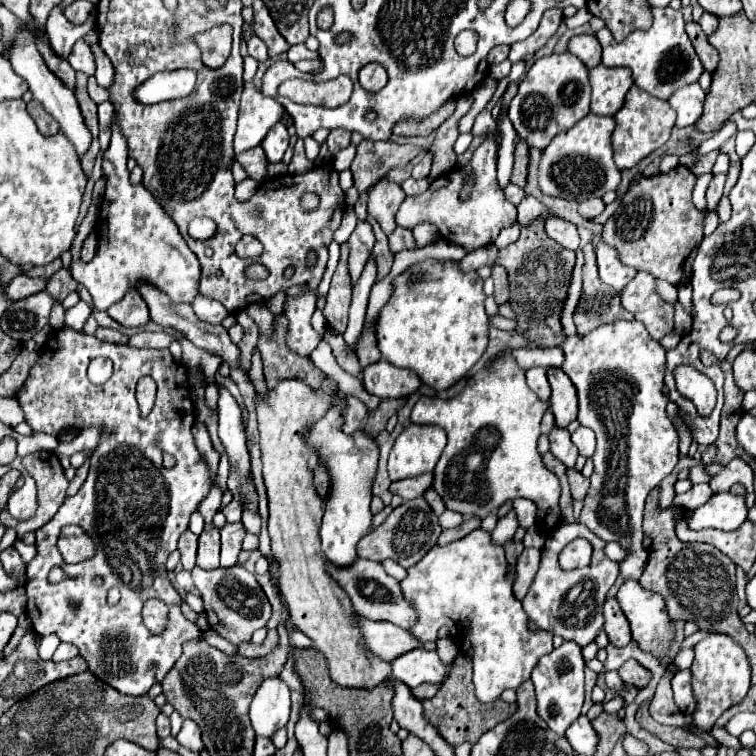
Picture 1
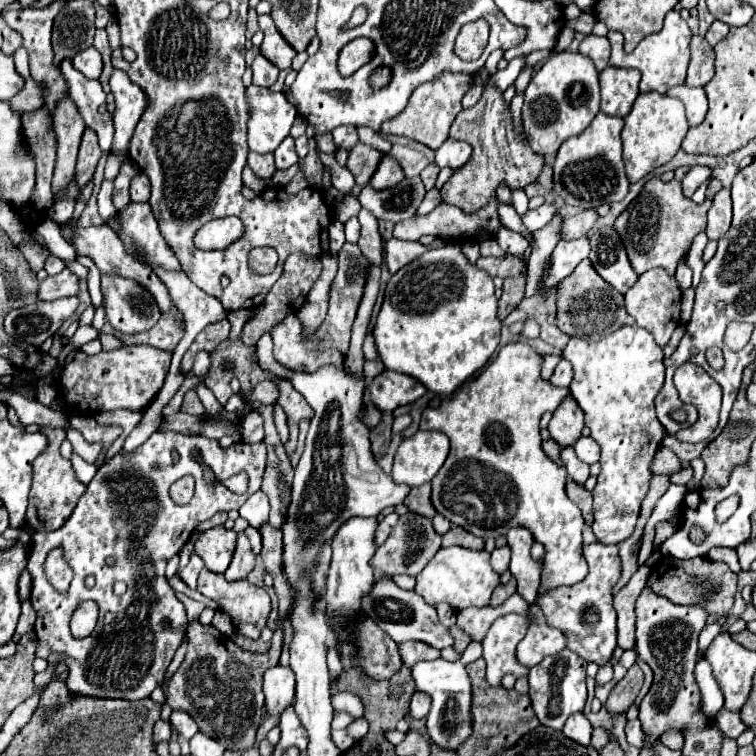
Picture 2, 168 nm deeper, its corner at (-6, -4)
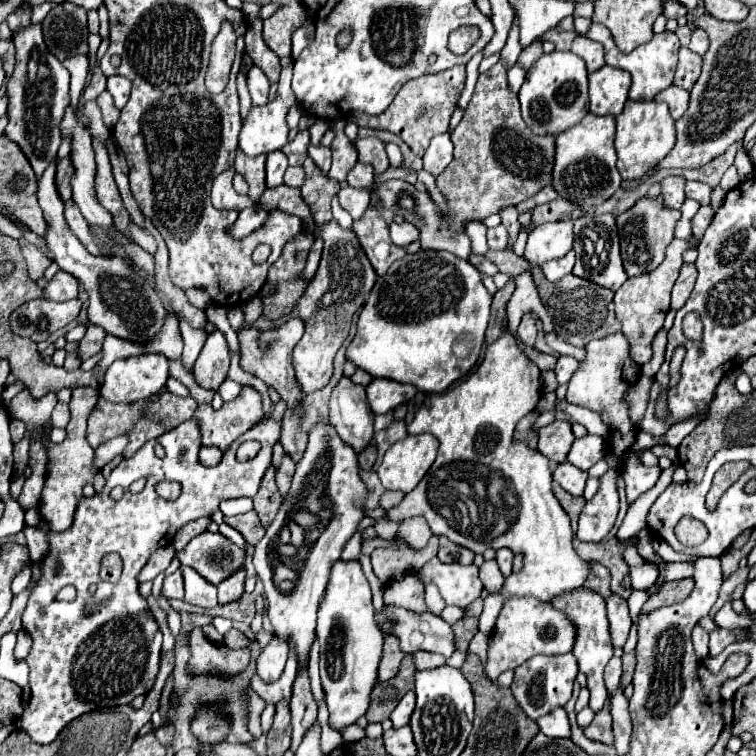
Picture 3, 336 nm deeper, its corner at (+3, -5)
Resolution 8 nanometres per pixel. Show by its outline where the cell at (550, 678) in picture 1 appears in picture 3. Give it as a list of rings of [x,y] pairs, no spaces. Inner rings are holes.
[[[572,653],[554,655],[554,657],[536,655],[536,657],[528,659],[524,665],[516,667],[510,689],[516,697],[516,701],[520,703],[520,707],[524,709],[524,713],[536,721],[540,715],[546,715],[548,711],[552,711],[552,707],[562,707],[570,699],[576,673],[578,673],[578,665],[576,665],[576,659]]]

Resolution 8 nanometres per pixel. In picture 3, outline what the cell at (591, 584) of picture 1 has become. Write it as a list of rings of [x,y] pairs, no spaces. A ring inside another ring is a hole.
[[[580,589],[576,591],[576,595],[564,595],[560,599],[554,599],[552,605],[560,611],[564,611],[568,617],[572,617],[572,623],[576,621],[576,627],[578,627],[578,635],[576,635],[576,647],[574,647],[574,655],[576,655],[576,661],[578,661],[578,667],[580,671],[586,675],[588,679],[588,691],[590,691],[590,703],[588,707],[598,713],[606,699],[608,699],[608,691],[604,687],[604,667],[608,663],[608,659],[612,657],[612,643],[610,643],[610,631],[608,631],[608,617],[606,617],[606,603],[604,599],[594,593],[594,591],[586,591],[586,589]]]

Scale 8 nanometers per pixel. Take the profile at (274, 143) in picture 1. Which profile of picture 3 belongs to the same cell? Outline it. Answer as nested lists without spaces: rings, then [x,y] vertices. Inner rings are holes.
[[[272,151],[266,159],[266,187],[274,189],[284,183],[284,171],[288,167],[288,157],[282,151]]]

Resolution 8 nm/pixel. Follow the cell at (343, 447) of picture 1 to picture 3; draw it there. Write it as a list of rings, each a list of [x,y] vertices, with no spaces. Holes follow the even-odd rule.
[[[338,561],[332,567],[330,581],[318,609],[316,633],[320,639],[320,679],[330,713],[328,725],[342,733],[370,707],[370,693],[378,679],[378,665],[384,647],[384,633],[378,627],[376,611],[372,607],[370,585],[358,561]]]

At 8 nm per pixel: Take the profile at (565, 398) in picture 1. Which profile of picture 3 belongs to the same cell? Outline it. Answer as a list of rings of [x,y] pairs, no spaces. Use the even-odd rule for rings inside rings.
[[[554,421],[538,431],[538,451],[554,463],[564,463],[574,443],[574,433],[568,421]]]

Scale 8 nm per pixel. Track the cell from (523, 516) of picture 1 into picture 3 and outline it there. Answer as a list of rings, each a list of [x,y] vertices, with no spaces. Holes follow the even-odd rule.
[[[500,549],[496,553],[496,561],[498,561],[498,567],[500,567],[504,577],[508,577],[512,573],[512,559],[514,559],[514,555],[510,551],[506,551],[506,549]]]

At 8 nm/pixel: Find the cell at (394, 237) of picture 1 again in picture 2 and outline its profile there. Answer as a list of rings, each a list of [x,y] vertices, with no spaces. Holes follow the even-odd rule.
[[[391,238],[385,244],[387,250],[387,268],[391,274],[395,274],[399,268],[407,266],[409,262],[413,262],[415,258],[419,258],[421,254],[425,254],[429,248],[439,248],[443,246],[443,240],[436,238],[431,246],[423,246],[421,242],[407,242],[407,240],[397,240]]]

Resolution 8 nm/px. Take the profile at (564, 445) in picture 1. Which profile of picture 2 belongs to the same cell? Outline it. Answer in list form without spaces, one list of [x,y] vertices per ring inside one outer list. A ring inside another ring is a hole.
[[[571,446],[561,448],[561,460],[563,460],[565,468],[567,468],[569,478],[575,480],[575,482],[579,482],[579,484],[585,484],[585,480],[589,478],[589,464],[581,462]]]

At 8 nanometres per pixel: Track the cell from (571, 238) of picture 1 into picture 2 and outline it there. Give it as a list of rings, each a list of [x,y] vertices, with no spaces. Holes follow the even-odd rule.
[[[581,236],[575,240],[561,240],[551,256],[551,270],[545,280],[545,290],[549,290],[551,286],[555,286],[563,278],[567,278],[575,270],[575,266],[583,258],[589,256],[589,250],[591,248],[589,248],[587,236]]]

